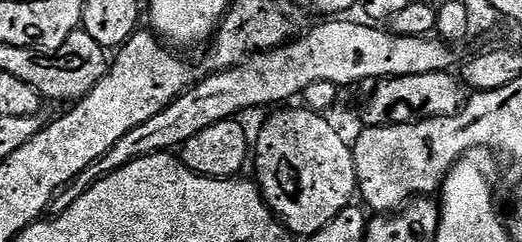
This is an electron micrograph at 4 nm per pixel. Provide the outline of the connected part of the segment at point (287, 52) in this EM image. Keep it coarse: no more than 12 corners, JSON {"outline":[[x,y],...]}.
{"outline":[[331,17],[308,35],[208,74],[129,129],[55,196],[174,152],[250,107],[451,71],[438,37]]}

